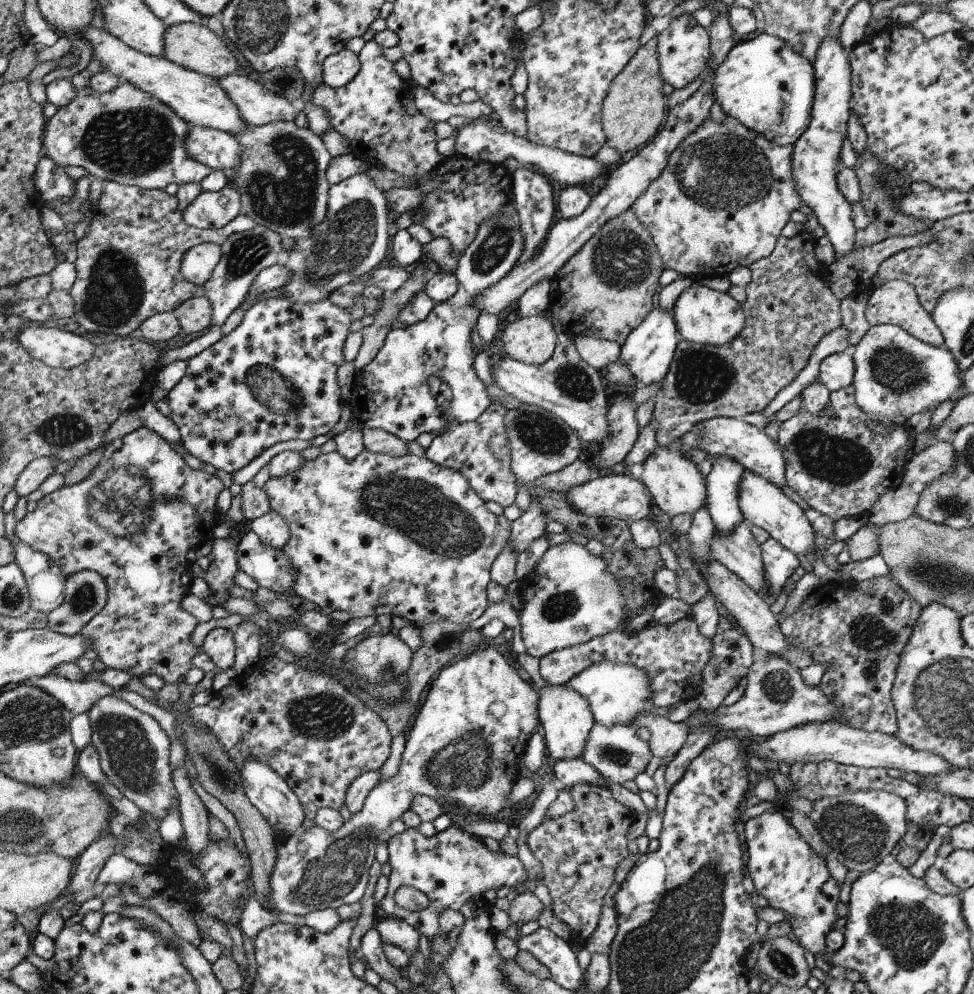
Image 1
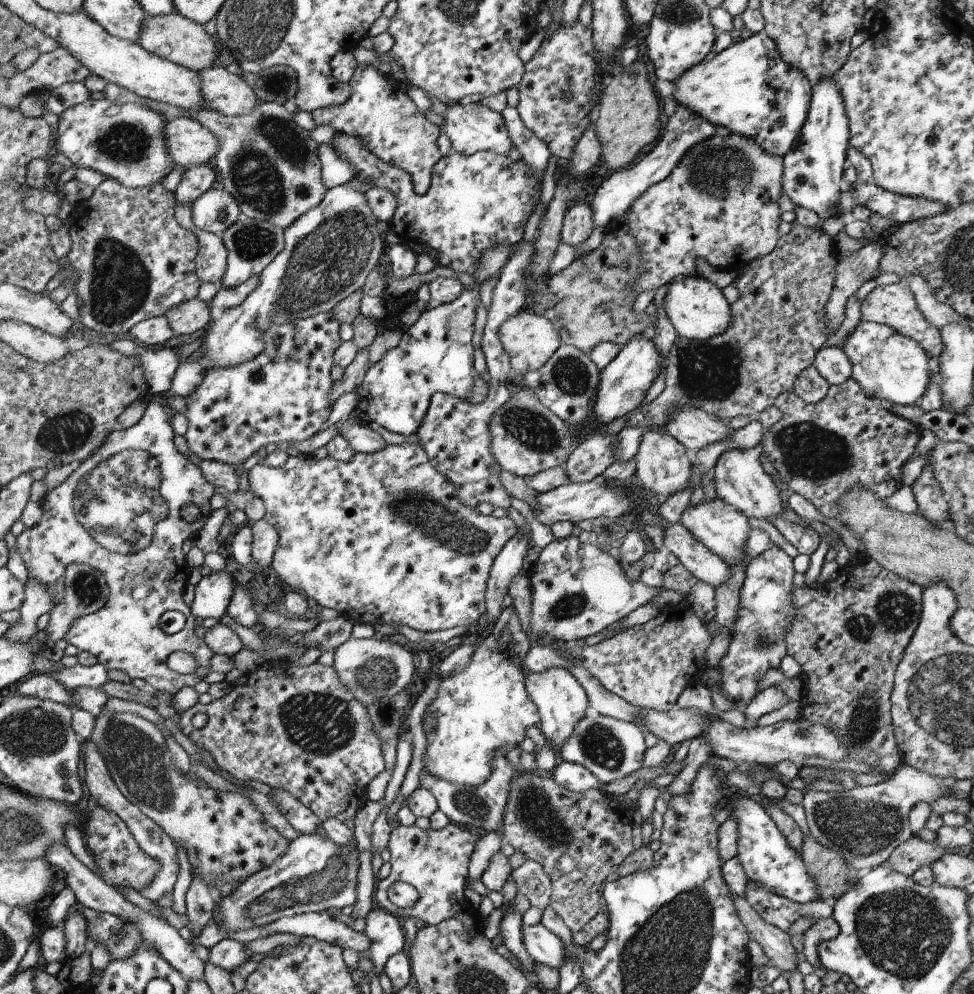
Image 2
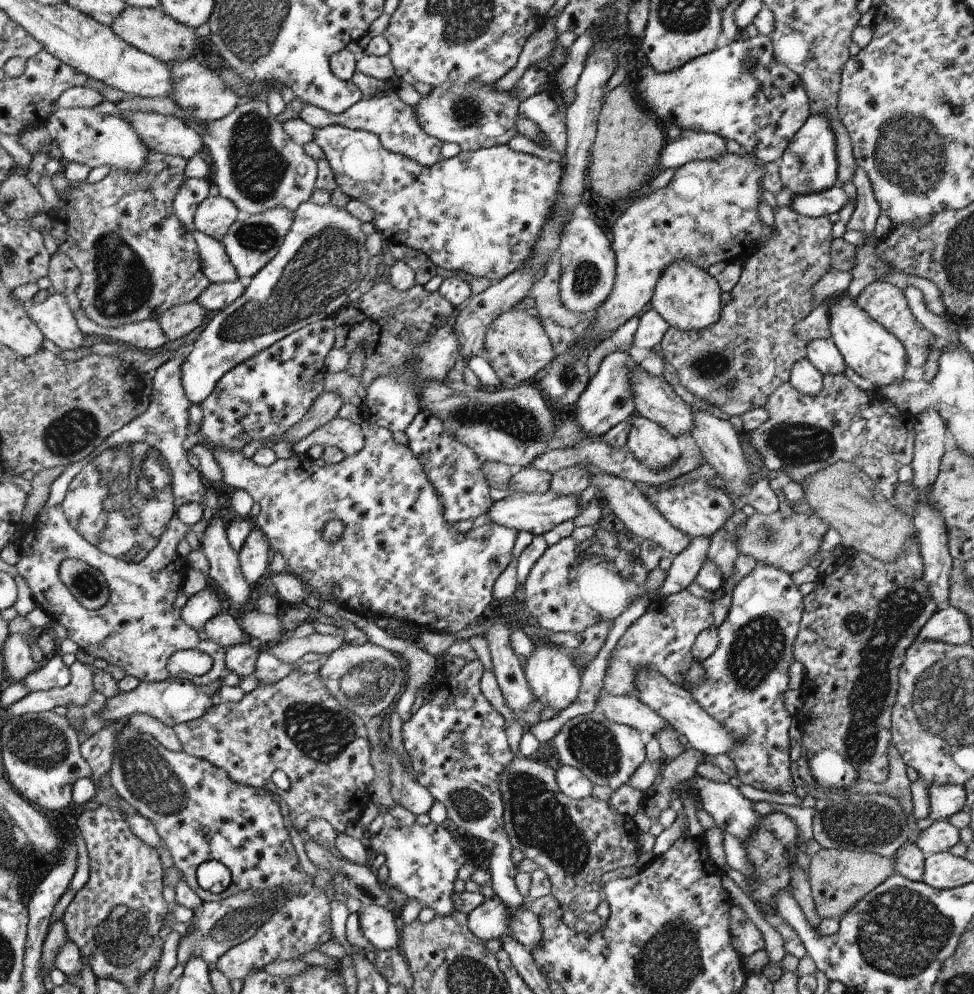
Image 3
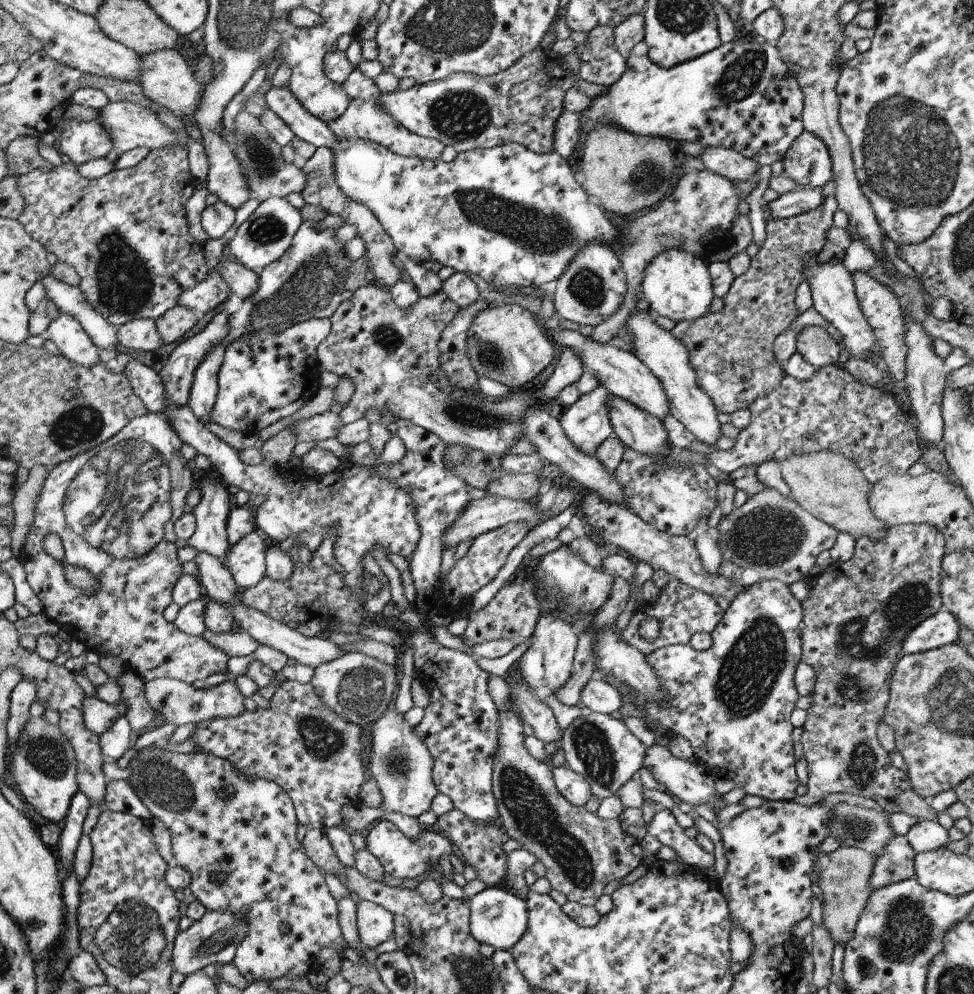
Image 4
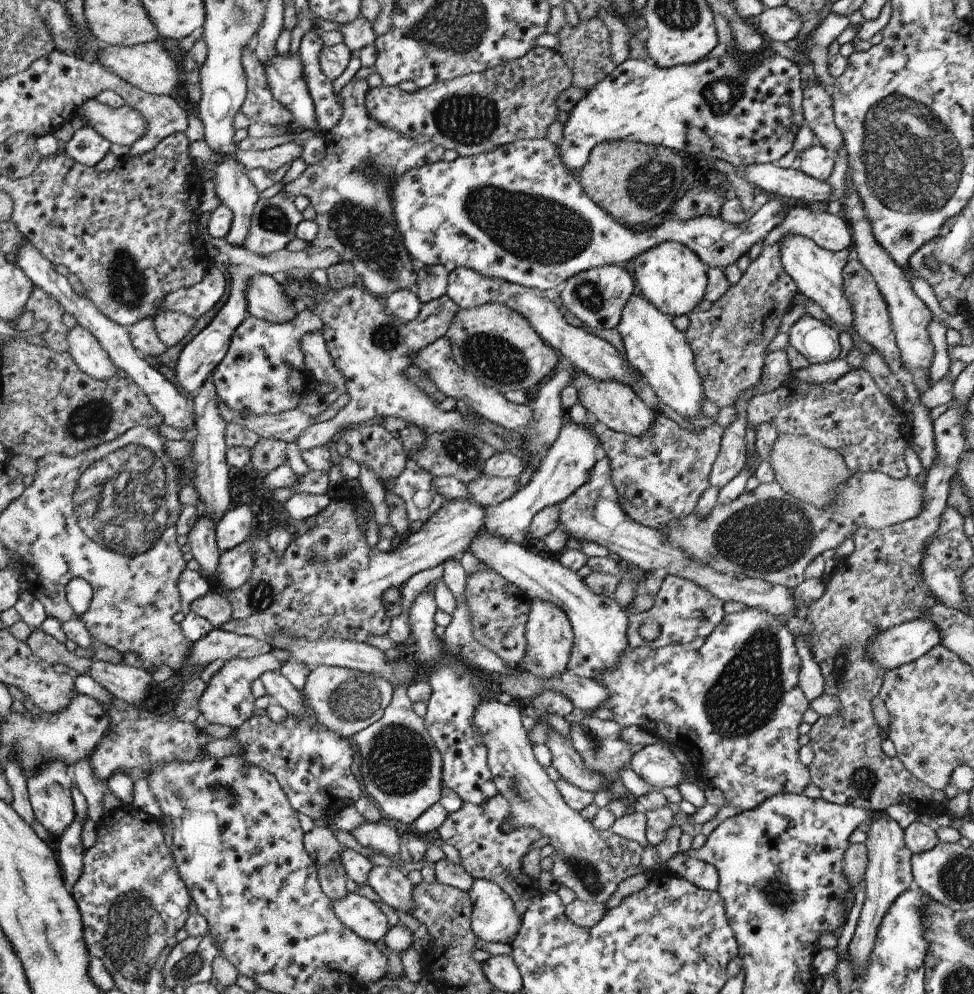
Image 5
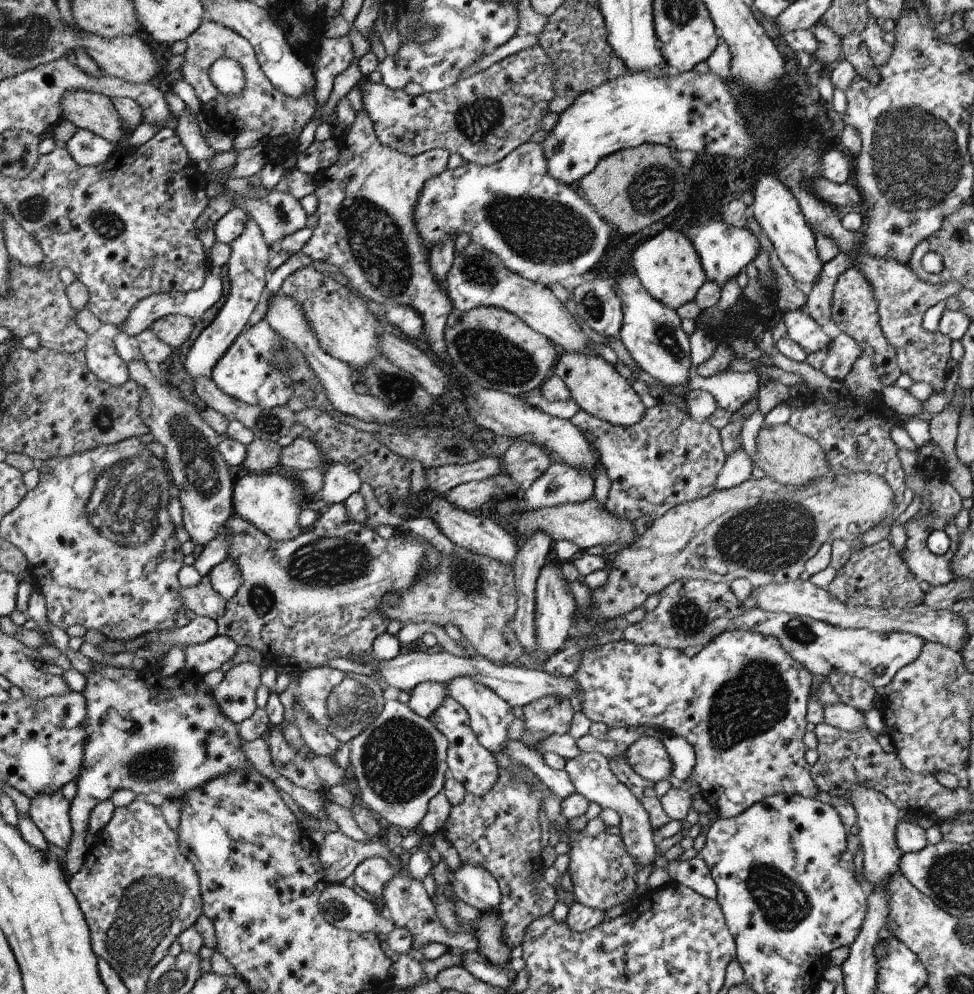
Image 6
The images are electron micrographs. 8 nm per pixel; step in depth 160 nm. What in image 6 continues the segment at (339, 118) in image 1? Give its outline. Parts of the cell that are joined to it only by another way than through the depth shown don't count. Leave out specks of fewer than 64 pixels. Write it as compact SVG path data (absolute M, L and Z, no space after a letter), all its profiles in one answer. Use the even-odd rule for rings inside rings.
M366 110L355 112L352 128L339 139L338 160L317 176L318 226L302 253L312 261L326 262L342 269L352 292L390 307L412 308L423 321L428 346L444 363L452 365L445 332L453 302L428 266L428 250L414 224L416 202L424 182L447 168L450 153L431 149L417 156L381 144Z

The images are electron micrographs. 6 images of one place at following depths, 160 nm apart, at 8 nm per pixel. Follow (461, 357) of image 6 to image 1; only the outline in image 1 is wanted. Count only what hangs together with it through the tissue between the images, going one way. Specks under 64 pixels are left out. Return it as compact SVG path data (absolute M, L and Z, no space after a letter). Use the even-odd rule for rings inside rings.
M549 314L520 317L500 334L502 352L527 365L541 365L552 358L556 332Z

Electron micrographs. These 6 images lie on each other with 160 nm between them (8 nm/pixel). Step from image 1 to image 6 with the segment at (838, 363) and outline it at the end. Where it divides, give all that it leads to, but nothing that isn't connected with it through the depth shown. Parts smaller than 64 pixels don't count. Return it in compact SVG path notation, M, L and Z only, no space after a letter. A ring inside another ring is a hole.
M805 310L787 311L782 314L782 319L788 329L787 338L796 342L807 355L828 350L832 338Z

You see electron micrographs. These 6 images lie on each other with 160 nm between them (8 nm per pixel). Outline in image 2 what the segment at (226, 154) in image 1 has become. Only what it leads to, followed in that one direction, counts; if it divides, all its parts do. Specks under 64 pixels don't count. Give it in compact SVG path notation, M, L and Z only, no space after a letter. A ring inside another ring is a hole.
M176 117L164 123L168 154L176 165L208 164L219 151L219 140L204 125L188 117Z

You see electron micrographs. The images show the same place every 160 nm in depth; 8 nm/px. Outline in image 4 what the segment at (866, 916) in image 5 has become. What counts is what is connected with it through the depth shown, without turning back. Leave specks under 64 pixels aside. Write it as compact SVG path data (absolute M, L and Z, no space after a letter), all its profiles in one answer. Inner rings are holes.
M895 833L875 858L869 880L871 894L888 885L914 877L916 855L908 839Z

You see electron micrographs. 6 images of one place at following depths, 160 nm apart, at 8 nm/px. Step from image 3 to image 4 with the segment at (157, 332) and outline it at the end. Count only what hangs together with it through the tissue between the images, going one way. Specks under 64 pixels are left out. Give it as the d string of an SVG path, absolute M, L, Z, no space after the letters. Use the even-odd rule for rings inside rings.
M134 319L130 323L118 327L117 339L124 348L132 350L152 350L159 352L163 345L163 337L159 335L155 319Z

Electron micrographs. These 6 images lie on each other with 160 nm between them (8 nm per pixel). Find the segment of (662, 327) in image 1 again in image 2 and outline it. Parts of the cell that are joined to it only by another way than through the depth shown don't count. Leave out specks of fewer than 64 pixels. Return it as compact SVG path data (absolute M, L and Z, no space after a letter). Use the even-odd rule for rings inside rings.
M634 338L622 346L622 350L616 355L616 358L601 370L596 398L593 402L594 424L611 423L640 407L647 395L647 390L652 386L661 369L662 361L652 338Z

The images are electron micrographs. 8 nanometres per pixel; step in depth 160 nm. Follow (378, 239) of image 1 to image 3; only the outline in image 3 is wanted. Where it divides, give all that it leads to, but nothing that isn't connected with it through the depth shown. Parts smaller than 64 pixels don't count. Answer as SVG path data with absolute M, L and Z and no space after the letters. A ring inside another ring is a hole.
M306 201L300 203L294 213L292 226L278 254L246 281L245 291L210 320L193 344L194 348L181 369L185 392L191 404L200 406L204 403L215 390L219 379L231 368L237 367L294 331L330 317L347 301L348 294L358 288L358 282L366 276L370 256L364 247L367 236L361 231L363 222L348 214L345 207L337 208L330 203L317 205Z

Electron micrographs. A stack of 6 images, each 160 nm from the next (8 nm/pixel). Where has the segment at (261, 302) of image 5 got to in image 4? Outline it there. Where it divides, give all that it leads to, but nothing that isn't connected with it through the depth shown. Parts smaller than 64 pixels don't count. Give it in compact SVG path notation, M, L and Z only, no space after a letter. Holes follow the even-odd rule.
M226 261L216 268L228 283L231 292L243 300L253 295L259 287L259 273L237 262Z

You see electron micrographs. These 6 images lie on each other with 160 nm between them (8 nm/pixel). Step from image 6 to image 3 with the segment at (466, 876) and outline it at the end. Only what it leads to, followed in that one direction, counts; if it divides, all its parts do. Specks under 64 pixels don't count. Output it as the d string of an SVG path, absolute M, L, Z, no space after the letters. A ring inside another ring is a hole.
M496 895L485 898L467 917L469 928L483 941L512 937L532 950L541 939L538 915L528 907L509 913L503 900Z

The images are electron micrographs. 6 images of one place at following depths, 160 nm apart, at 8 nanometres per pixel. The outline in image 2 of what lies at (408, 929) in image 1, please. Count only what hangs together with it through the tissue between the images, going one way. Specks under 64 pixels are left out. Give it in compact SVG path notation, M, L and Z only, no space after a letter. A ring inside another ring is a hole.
M374 905L365 917L366 927L363 933L369 938L370 959L377 973L384 971L387 959L392 955L406 951L406 938L400 922L394 914Z

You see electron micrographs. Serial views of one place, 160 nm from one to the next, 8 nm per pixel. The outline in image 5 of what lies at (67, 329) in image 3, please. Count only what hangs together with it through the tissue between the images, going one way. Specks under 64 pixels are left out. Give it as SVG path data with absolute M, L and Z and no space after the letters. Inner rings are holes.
M81 327L69 329L69 350L76 364L95 379L108 380L116 376L117 366L100 340Z

